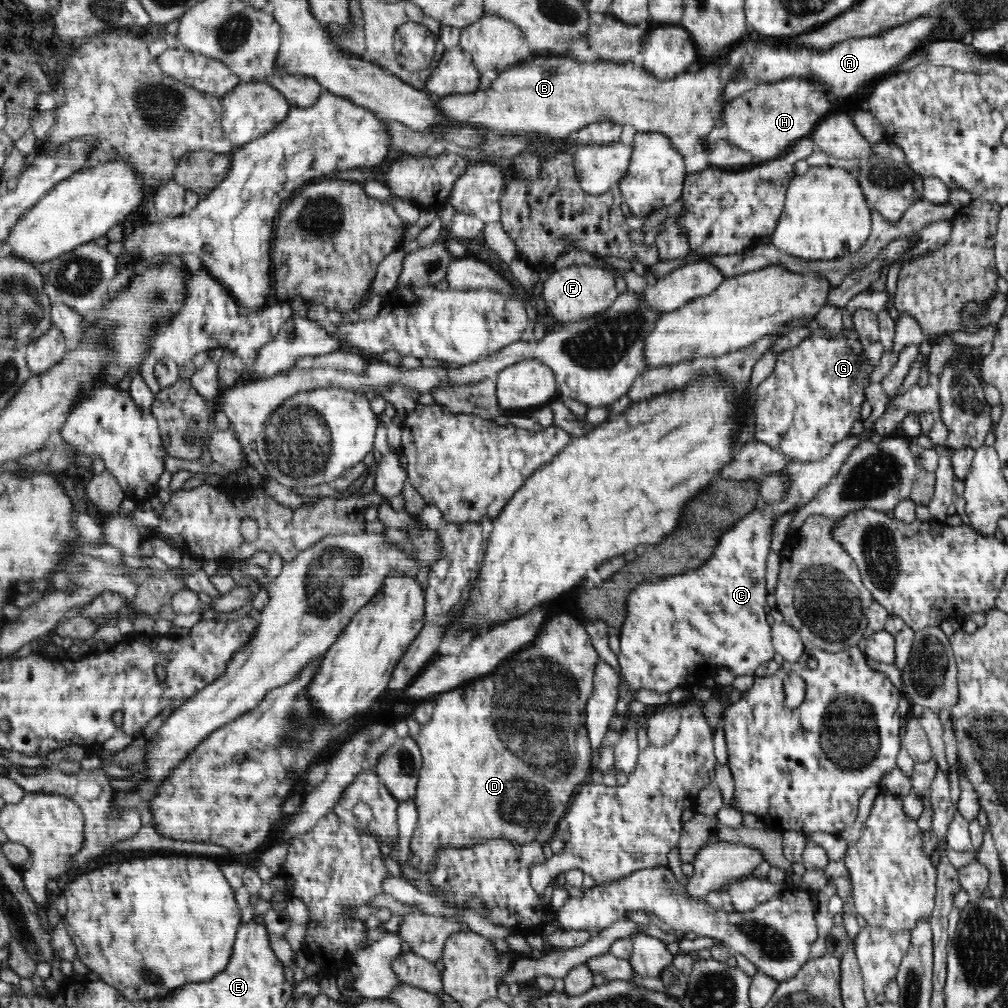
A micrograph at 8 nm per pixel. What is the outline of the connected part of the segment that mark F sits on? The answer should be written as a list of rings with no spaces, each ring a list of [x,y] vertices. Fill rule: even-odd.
[[[583,264],[555,270],[542,283],[542,298],[549,312],[560,322],[578,322],[604,312],[614,304],[618,294],[620,292],[616,290],[614,275],[607,268]]]

